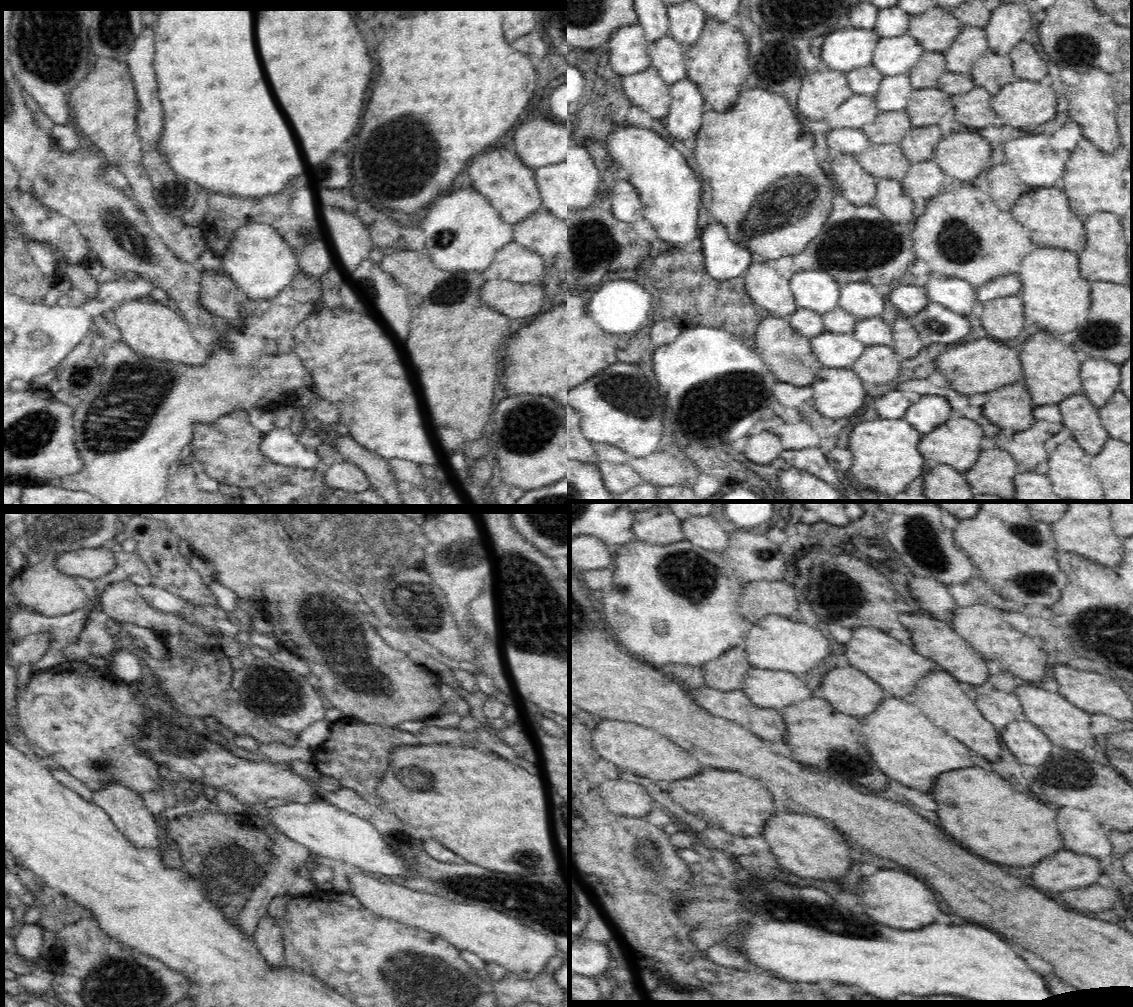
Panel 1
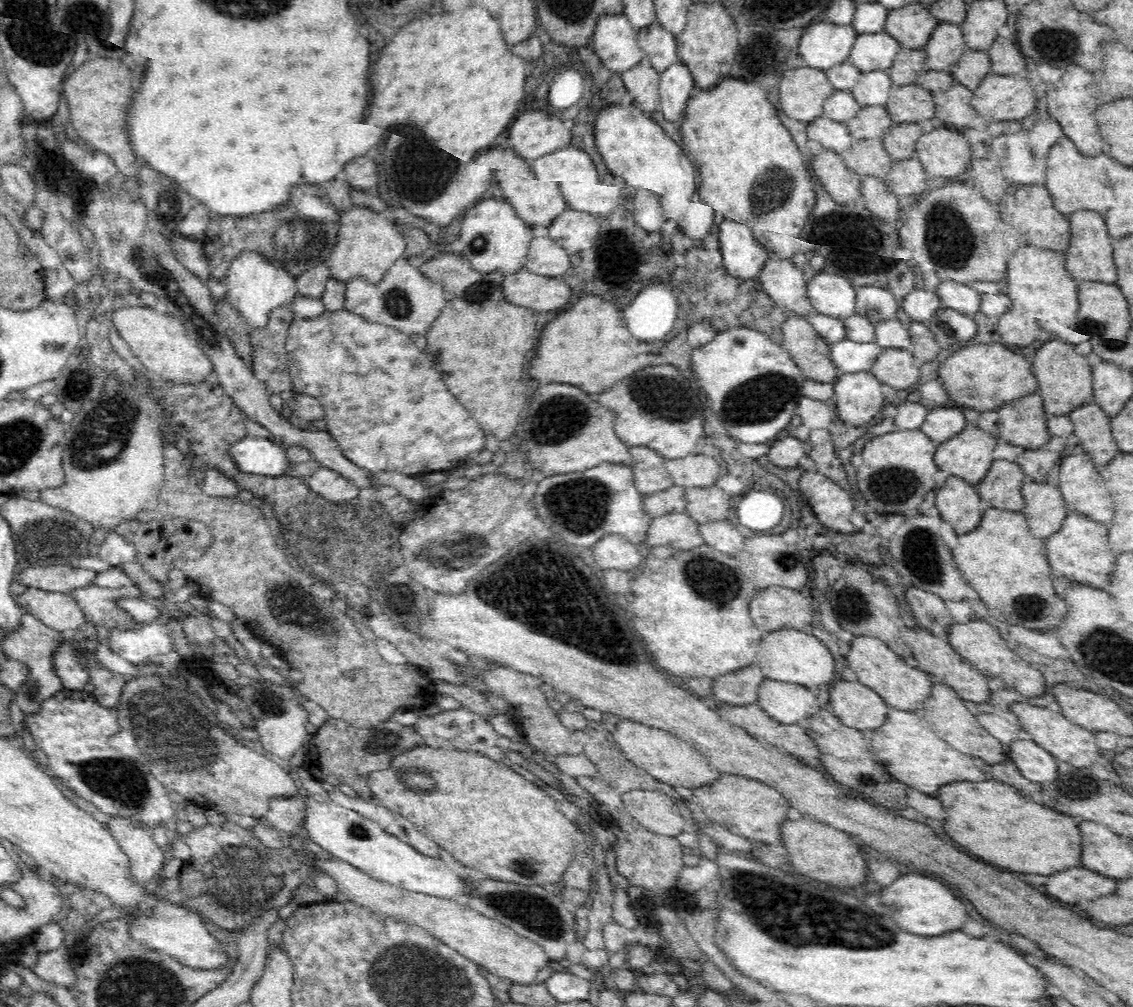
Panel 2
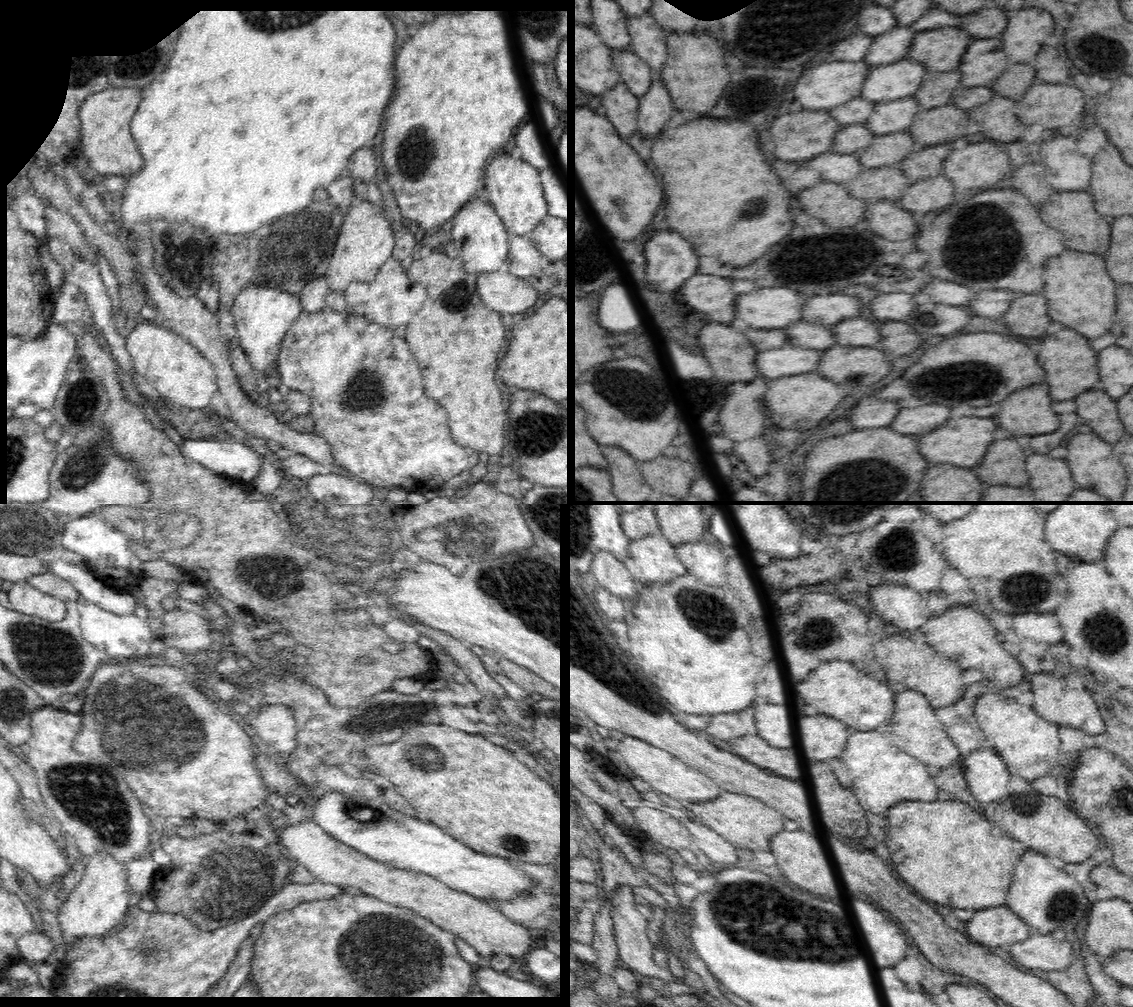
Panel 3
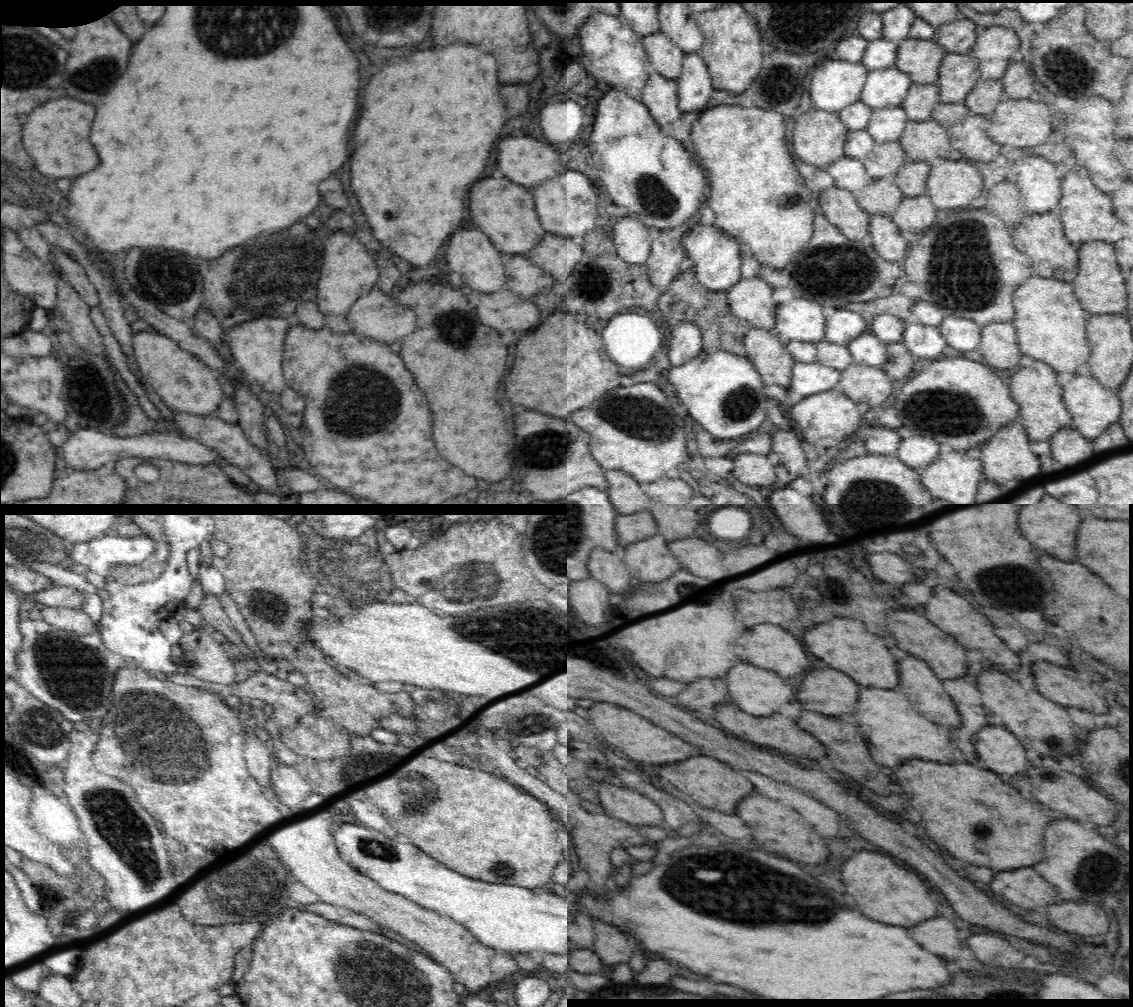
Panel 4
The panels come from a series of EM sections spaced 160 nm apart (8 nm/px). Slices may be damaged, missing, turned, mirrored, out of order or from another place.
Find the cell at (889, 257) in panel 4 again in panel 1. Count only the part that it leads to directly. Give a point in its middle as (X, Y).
(889, 199)

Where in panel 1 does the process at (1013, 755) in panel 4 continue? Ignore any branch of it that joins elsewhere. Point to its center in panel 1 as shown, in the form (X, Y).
(1029, 745)

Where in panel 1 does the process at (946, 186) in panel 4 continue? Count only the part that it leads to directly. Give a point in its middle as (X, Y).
(963, 156)

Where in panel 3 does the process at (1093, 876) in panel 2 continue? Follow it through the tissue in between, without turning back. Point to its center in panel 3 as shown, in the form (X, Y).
(999, 927)

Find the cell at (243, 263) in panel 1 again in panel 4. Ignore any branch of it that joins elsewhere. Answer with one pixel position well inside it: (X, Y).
(257, 346)

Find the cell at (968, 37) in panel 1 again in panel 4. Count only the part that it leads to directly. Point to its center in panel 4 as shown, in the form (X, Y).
(960, 73)

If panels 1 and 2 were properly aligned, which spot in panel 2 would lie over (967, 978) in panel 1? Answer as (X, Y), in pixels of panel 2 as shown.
(995, 982)

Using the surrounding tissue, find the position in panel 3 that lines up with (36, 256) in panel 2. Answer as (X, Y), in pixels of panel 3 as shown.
(48, 268)

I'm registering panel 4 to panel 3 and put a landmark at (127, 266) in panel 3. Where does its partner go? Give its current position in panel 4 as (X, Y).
(109, 264)

